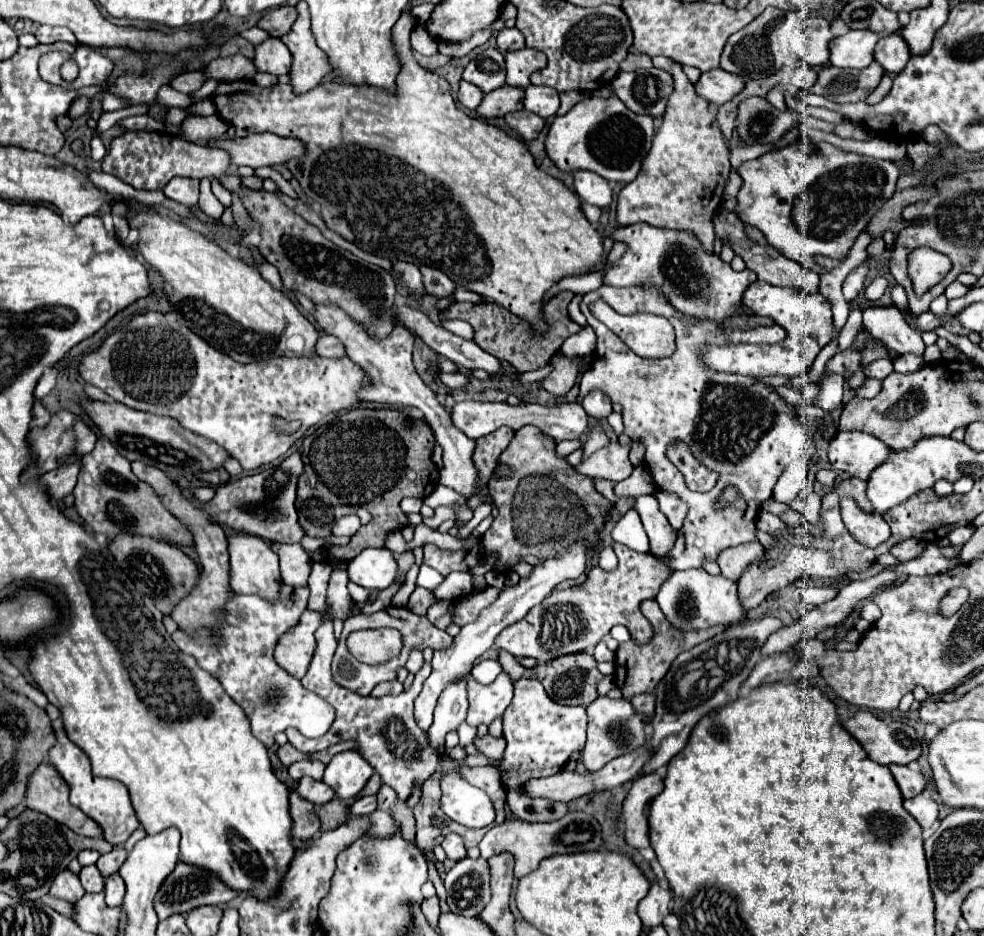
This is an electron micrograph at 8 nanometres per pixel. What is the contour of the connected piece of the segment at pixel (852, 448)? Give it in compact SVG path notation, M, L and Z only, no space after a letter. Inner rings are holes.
M837 432L831 440L829 440L829 450L827 450L827 456L829 456L829 462L835 470L843 470L847 472L849 476L855 476L855 478L861 478L861 480L867 480L869 474L887 460L891 448L887 444L883 444L881 440L875 440L875 436L871 434L863 434L863 432Z

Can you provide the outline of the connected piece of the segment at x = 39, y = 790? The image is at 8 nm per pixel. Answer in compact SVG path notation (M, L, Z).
M49 762L39 764L39 768L31 774L25 804L27 808L39 810L49 818L69 826L75 834L91 838L101 836L99 826L69 802L69 786Z

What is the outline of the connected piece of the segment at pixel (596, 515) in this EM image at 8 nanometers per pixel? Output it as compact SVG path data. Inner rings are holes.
M523 426L521 430L517 430L511 444L507 446L507 450L503 450L503 454L497 460L499 464L511 466L513 474L507 478L497 476L495 472L491 474L487 488L495 500L495 508L499 510L499 516L493 520L491 528L483 534L483 544L485 544L485 554L491 554L491 552L499 554L497 570L503 574L509 572L509 564L517 564L519 558L527 554L537 558L549 558L559 552L565 552L573 542L579 542L579 540L593 546L597 542L597 534L607 522L603 520L605 512L613 510L613 504L595 490L593 478L579 474L565 458L555 454L555 444L557 444L555 438L543 434L539 428Z

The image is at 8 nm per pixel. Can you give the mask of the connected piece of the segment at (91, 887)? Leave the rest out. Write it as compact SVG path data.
M85 866L79 872L79 878L81 878L81 884L87 892L101 892L105 886L105 878L99 874L97 866Z

